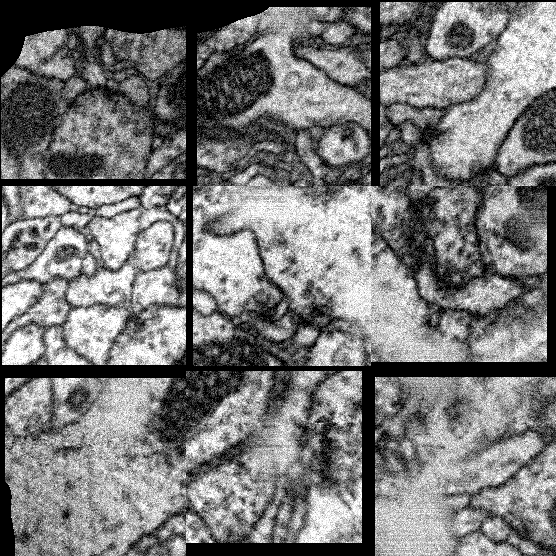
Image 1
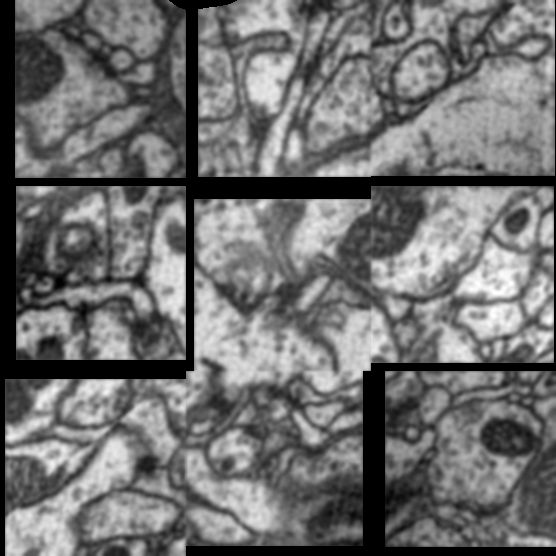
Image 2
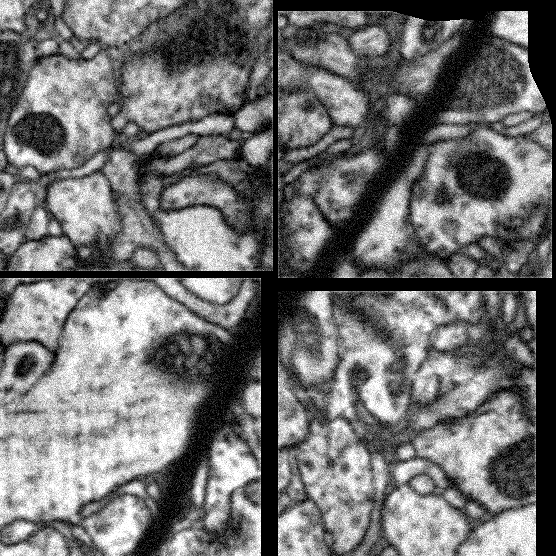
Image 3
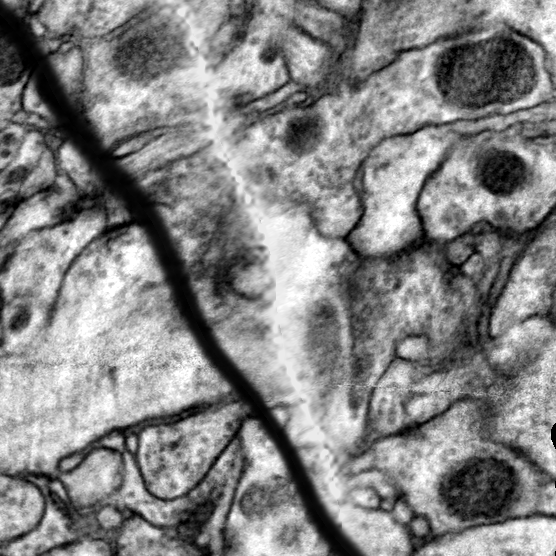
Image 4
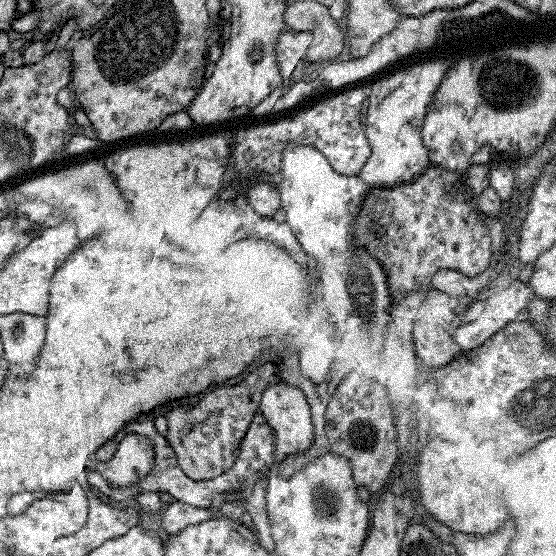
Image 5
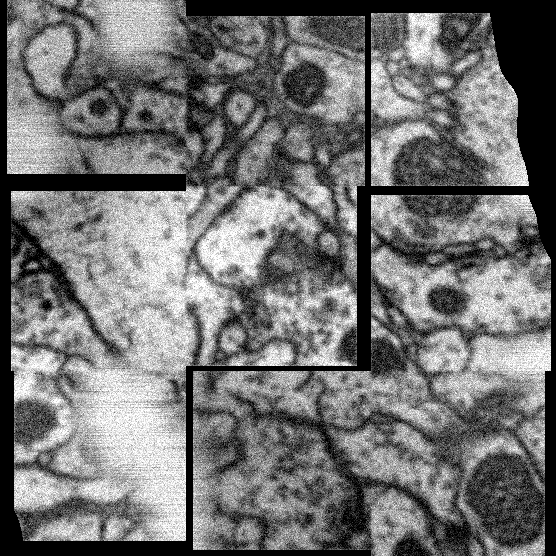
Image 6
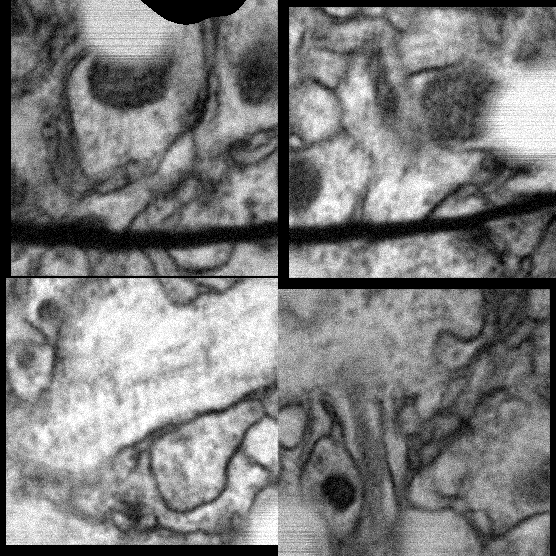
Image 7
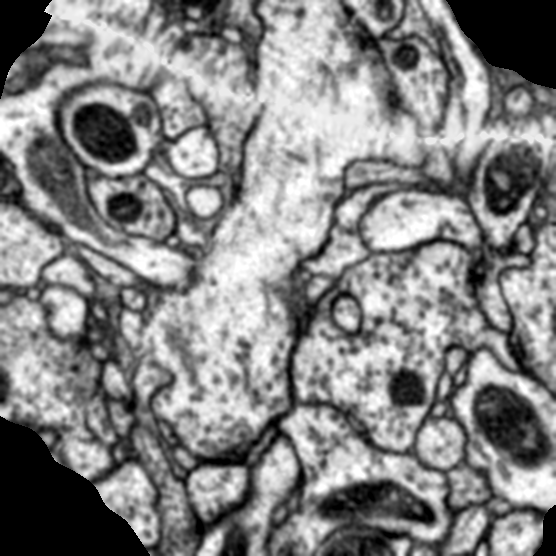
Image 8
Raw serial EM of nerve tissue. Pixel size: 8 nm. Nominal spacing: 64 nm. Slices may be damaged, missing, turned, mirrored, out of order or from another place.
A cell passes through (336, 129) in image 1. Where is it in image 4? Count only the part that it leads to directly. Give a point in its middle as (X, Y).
(257, 68)

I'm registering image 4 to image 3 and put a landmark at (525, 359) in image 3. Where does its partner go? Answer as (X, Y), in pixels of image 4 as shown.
(479, 368)

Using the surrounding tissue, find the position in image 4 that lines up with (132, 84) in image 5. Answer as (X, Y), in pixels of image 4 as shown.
(144, 84)

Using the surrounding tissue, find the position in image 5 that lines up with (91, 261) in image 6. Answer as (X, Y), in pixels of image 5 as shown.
(165, 363)

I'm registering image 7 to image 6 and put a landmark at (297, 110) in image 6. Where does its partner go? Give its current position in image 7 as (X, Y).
(33, 201)

